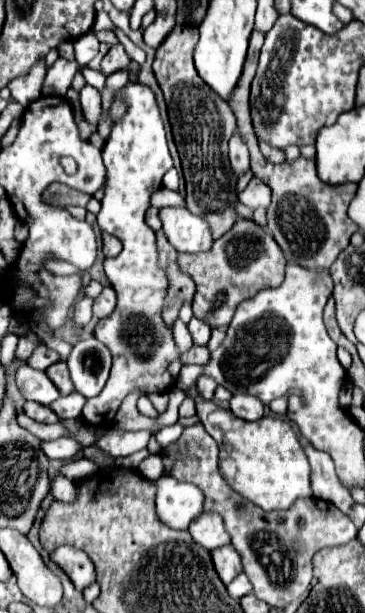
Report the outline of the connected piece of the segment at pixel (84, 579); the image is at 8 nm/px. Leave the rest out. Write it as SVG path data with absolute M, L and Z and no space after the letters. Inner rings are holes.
M60 546L60 548L56 548L50 554L50 560L54 564L58 564L68 574L68 578L72 580L72 584L80 592L96 580L96 574L94 574L90 558L84 552L72 548L72 546Z

